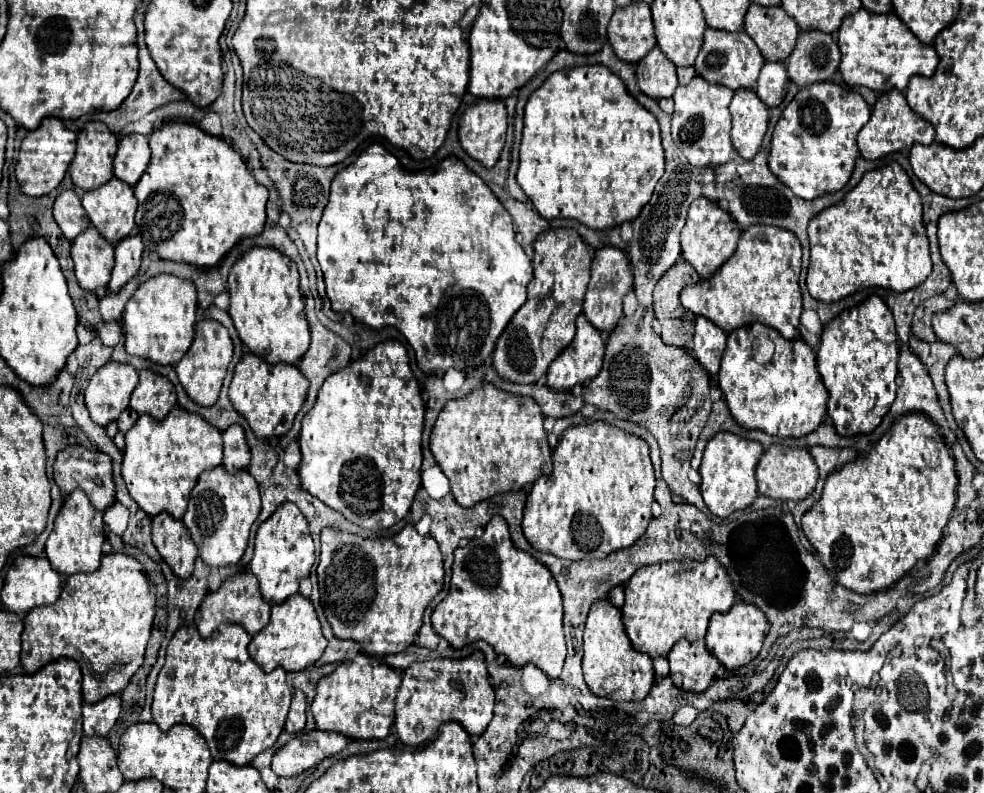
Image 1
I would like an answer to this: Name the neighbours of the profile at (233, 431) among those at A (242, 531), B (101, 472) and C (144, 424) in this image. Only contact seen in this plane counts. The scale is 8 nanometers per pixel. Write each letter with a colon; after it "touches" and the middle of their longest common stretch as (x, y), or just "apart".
A: touches (230, 472)
B: apart
C: touches (222, 447)

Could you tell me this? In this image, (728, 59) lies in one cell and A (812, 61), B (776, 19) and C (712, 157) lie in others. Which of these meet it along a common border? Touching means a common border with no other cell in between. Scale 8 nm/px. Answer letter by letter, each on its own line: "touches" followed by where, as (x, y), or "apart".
A: apart
B: touches (755, 44)
C: touches (715, 82)

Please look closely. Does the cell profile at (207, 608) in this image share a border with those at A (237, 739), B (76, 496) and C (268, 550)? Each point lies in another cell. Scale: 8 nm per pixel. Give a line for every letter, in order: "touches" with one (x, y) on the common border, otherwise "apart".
A: touches (219, 625)
B: apart
C: touches (259, 589)

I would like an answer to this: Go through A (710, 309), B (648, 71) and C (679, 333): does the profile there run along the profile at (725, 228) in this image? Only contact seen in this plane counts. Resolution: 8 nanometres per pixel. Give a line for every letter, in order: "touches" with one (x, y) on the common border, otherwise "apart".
A: touches (726, 260)
B: apart
C: touches (691, 266)

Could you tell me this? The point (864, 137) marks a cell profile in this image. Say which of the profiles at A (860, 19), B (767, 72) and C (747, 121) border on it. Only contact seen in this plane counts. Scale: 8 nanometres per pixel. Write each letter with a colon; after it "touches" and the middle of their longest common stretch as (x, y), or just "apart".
A: touches (892, 89)
B: apart
C: apart

